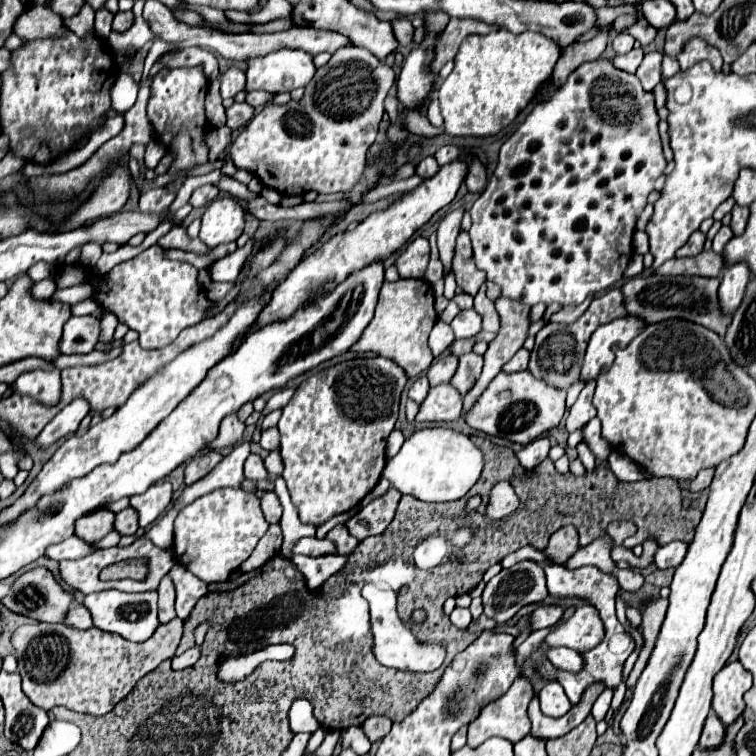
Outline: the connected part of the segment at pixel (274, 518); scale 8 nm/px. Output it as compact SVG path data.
M265 493L261 497L261 507L265 509L265 519L269 523L279 523L279 519L282 517L283 507L281 507L281 501L277 497L277 493Z

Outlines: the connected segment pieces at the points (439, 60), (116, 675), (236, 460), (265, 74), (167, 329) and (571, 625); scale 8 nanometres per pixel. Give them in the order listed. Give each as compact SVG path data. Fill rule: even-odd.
M451 19L447 23L447 27L437 35L435 41L435 51L433 51L433 59L431 59L431 71L437 75L441 71L441 67L451 61L461 45L461 41L471 35L471 33L489 33L497 27L491 27L483 21L475 21L475 19Z
M173 617L167 625L159 623L155 633L143 641L133 643L117 633L91 629L75 629L67 623L31 623L21 625L11 637L15 655L19 659L19 673L23 677L25 695L45 711L55 705L65 705L67 709L105 715L109 713L135 683L153 671L161 661L171 659L179 645L183 633L183 621Z
M249 443L235 447L227 457L223 457L223 461L211 473L207 473L203 479L195 481L191 485L185 485L171 507L181 511L185 505L193 503L199 495L211 493L211 491L221 489L221 487L241 489L241 483L245 481L243 463L247 457L249 457Z
M289 47L275 49L263 57L251 57L245 63L247 63L247 91L249 91L247 103L251 103L255 109L273 101L273 97L275 97L273 93L305 87L317 71L311 53L307 53L303 49L289 49ZM253 89L263 89L263 91L253 91ZM267 91L271 91L271 93L267 93Z
M151 245L135 259L119 263L105 275L105 281L93 275L89 275L87 281L95 285L93 299L103 307L97 317L113 311L121 323L127 323L129 329L139 333L139 343L147 349L169 345L185 327L203 321L213 307L213 301L197 283L197 269L185 261L167 259L159 245Z
M577 603L577 611L569 621L551 631L545 639L549 647L569 647L573 651L585 653L605 639L605 625L599 611L593 605Z

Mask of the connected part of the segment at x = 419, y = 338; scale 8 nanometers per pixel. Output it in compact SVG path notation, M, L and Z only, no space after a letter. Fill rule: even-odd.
M399 279L395 283L385 281L379 293L379 303L373 321L363 331L363 337L353 345L353 351L373 351L395 359L409 375L415 379L433 363L433 353L429 349L429 333L437 321L435 313L435 293L425 279Z

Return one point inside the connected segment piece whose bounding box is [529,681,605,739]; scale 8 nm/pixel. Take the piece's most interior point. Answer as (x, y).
(544, 726)

